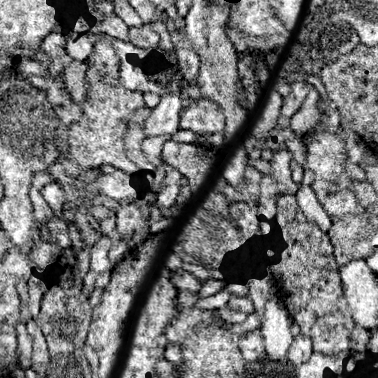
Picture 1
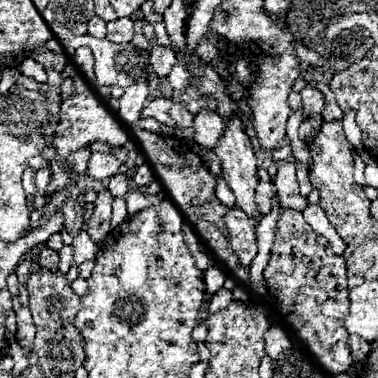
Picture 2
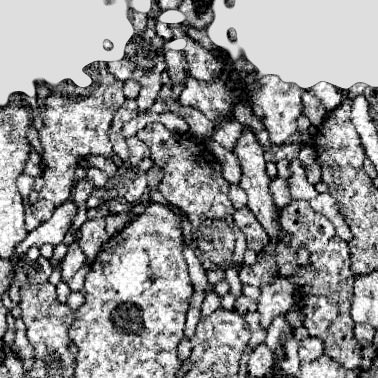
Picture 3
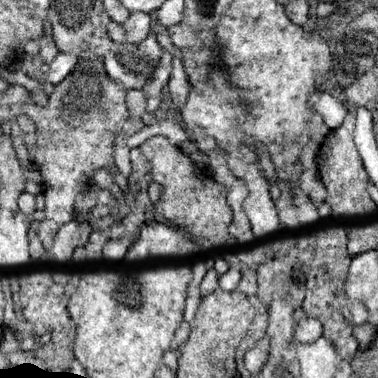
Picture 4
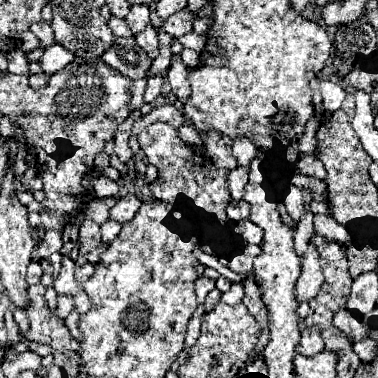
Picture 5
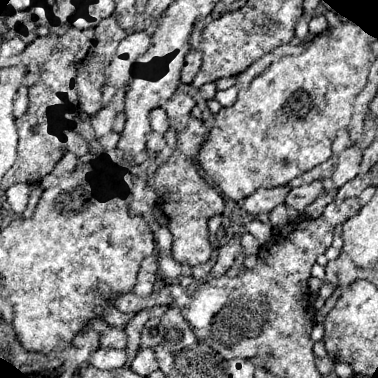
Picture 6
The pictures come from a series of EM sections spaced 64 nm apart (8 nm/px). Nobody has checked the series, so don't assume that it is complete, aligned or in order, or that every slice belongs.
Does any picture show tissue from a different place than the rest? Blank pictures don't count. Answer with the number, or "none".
none

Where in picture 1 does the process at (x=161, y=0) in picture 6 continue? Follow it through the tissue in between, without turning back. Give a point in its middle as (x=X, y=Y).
(x=300, y=351)

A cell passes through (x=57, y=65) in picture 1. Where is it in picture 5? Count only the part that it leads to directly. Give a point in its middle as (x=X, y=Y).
(x=43, y=30)

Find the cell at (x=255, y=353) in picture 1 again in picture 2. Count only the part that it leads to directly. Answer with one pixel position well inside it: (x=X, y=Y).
(x=277, y=340)

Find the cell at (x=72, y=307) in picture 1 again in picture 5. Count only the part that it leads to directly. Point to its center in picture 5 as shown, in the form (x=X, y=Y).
(x=46, y=329)

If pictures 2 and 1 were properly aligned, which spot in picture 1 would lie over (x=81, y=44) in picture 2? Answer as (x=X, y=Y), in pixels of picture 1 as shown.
(x=100, y=43)

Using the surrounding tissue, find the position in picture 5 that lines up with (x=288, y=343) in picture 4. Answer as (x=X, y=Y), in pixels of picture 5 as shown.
(x=290, y=357)

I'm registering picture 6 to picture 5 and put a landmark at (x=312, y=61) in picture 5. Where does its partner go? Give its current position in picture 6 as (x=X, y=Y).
(x=18, y=236)

